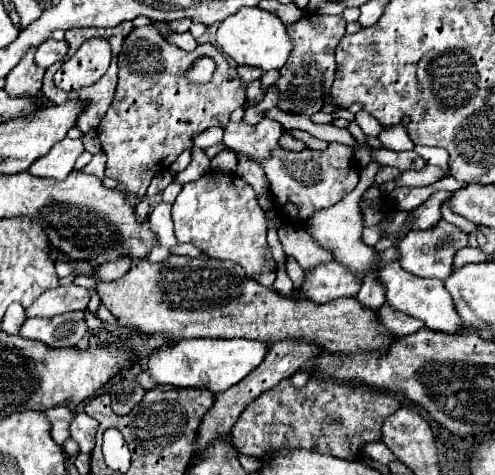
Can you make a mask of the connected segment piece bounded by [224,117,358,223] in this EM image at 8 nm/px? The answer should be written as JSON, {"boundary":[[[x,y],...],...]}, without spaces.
{"boundary":[[[266,117],[256,125],[248,125],[244,121],[228,123],[228,127],[224,129],[224,145],[236,153],[244,153],[262,167],[266,179],[270,181],[270,193],[274,195],[280,217],[292,223],[300,223],[306,221],[314,211],[330,207],[338,203],[346,193],[350,193],[358,183],[358,167],[352,161],[354,151],[340,143],[330,143],[322,151],[309,148],[304,151],[289,151],[288,159],[284,159],[284,149],[278,145],[278,139],[283,133],[280,123]]]}

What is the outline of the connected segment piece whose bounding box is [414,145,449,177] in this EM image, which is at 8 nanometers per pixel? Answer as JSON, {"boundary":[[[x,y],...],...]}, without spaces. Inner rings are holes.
{"boundary":[[[415,146],[414,151],[420,155],[427,163],[427,158],[430,158],[430,163],[439,166],[445,171],[445,176],[448,176],[448,158],[449,154],[445,149],[440,147]]]}

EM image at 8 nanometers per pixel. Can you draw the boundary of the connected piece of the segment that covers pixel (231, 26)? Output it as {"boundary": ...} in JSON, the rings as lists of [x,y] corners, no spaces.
{"boundary":[[[244,7],[244,9],[236,11],[236,15],[230,15],[228,19],[224,19],[218,27],[216,41],[222,47],[222,51],[226,55],[230,55],[238,65],[242,65],[242,63],[254,65],[264,71],[282,69],[292,51],[292,43],[288,39],[286,25],[276,15],[272,15],[270,11],[264,11],[260,7]]]}

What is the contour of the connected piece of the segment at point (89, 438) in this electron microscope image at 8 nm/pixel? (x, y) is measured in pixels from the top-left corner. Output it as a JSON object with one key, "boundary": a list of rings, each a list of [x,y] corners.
{"boundary":[[[76,413],[70,423],[70,437],[80,445],[82,453],[90,453],[94,447],[94,435],[98,431],[96,419],[88,413]]]}

